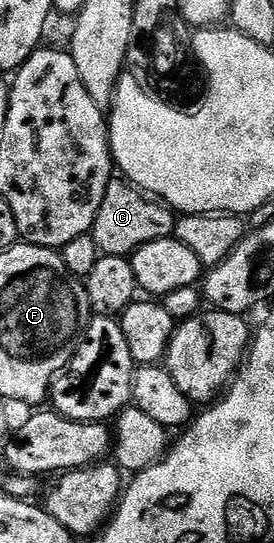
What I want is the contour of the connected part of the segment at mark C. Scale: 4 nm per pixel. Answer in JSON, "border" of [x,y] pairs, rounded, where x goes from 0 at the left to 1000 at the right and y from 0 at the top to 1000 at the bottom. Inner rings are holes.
{"border":[[[416,328],[387,344],[380,372],[365,372],[336,433],[369,470],[471,475],[500,457],[540,446],[631,436],[639,403],[639,392],[588,368],[522,357],[456,330]]]}

